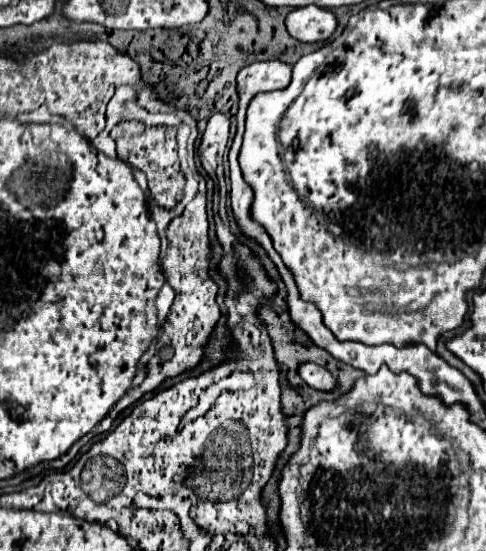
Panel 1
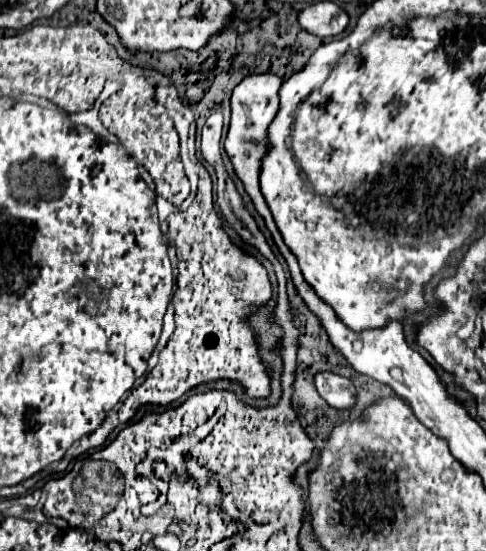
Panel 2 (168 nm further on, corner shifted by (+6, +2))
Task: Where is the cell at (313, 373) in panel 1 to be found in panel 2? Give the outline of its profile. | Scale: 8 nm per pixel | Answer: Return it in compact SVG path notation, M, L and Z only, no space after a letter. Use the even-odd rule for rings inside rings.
M319 372L315 376L315 386L321 398L337 410L351 410L357 404L357 388L349 378L343 378L333 372Z

